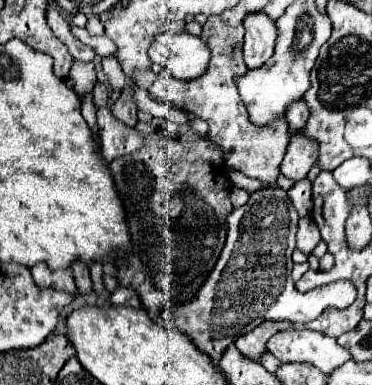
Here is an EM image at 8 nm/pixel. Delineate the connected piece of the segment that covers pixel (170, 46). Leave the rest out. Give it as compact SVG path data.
M162 33L150 47L150 59L166 67L176 79L192 81L208 71L210 49L196 35Z

